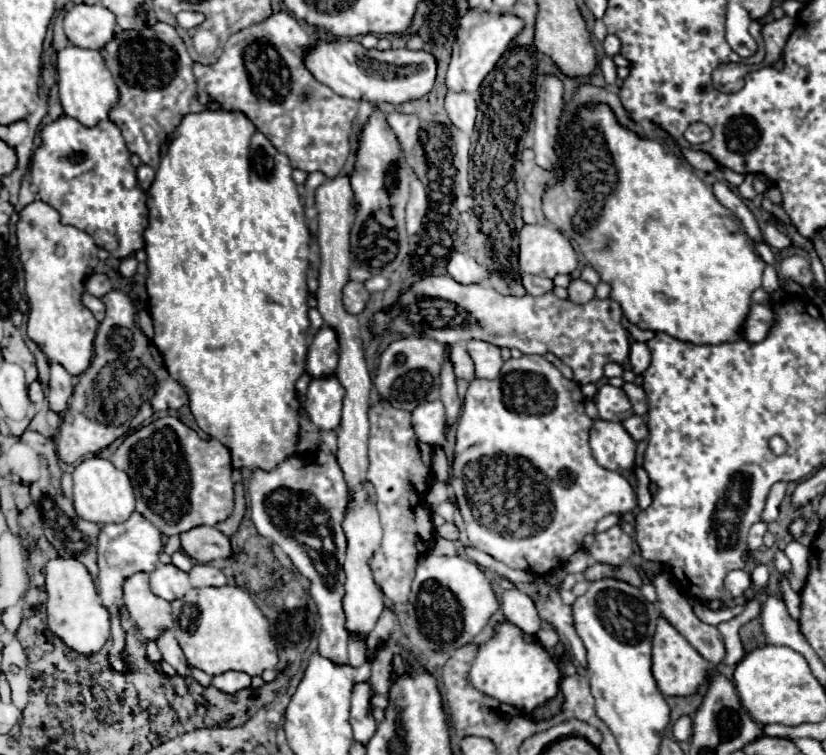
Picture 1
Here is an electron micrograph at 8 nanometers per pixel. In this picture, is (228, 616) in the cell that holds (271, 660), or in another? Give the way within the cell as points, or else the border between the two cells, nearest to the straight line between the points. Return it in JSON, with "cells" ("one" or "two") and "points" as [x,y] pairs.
{"cells":"one","points":[[250,641]]}

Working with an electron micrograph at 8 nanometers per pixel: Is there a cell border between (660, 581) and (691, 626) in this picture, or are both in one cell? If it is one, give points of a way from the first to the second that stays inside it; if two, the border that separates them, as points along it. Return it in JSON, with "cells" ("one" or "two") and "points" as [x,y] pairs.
{"cells":"one","points":[[684,622]]}

